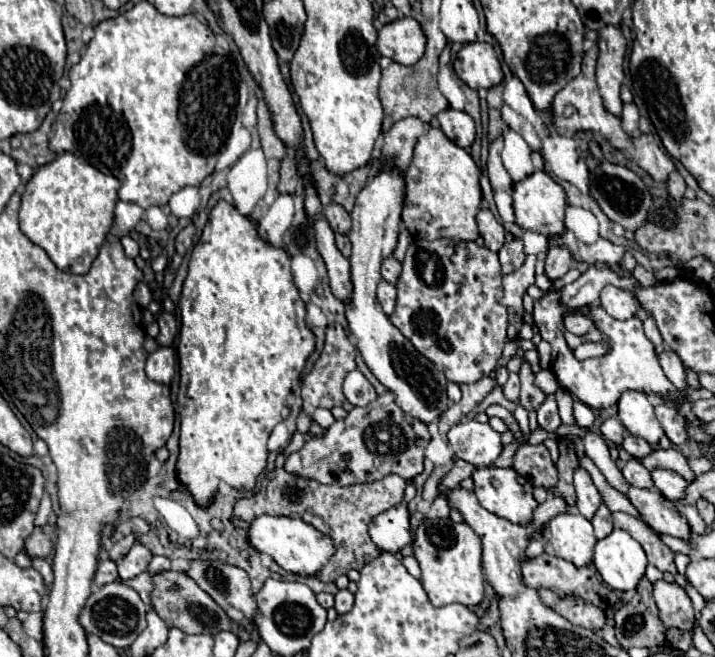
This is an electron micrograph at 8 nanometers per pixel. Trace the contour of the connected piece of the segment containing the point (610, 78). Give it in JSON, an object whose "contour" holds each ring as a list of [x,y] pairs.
{"contour":[[[605,26],[599,32],[599,60],[597,60],[597,84],[603,106],[607,112],[621,116],[621,84],[623,84],[623,60],[627,42],[619,26]]]}

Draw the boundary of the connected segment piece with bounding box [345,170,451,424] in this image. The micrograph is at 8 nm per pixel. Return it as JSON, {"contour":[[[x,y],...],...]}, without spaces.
{"contour":[[[397,170],[379,172],[357,196],[355,208],[351,212],[353,228],[349,234],[353,244],[353,254],[349,258],[353,300],[345,306],[345,316],[349,322],[349,332],[355,336],[357,350],[361,352],[369,370],[379,378],[383,386],[395,392],[397,404],[403,408],[403,412],[429,424],[451,406],[451,400],[447,398],[447,378],[425,356],[421,356],[407,338],[403,338],[403,334],[383,314],[375,296],[375,288],[381,280],[381,262],[389,258],[397,246],[403,196],[405,182]]]}

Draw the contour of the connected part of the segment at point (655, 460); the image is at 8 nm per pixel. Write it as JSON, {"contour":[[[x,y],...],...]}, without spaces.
{"contour":[[[655,450],[649,458],[641,460],[641,464],[647,470],[655,470],[655,468],[673,470],[673,472],[681,474],[687,482],[691,482],[691,478],[695,478],[695,472],[689,468],[687,458],[681,452],[677,452],[677,450]]]}

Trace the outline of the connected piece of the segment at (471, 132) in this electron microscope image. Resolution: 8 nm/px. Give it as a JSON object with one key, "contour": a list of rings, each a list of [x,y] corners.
{"contour":[[[447,108],[437,116],[437,120],[449,140],[453,140],[457,146],[465,150],[471,148],[471,144],[475,142],[475,122],[469,114]]]}

